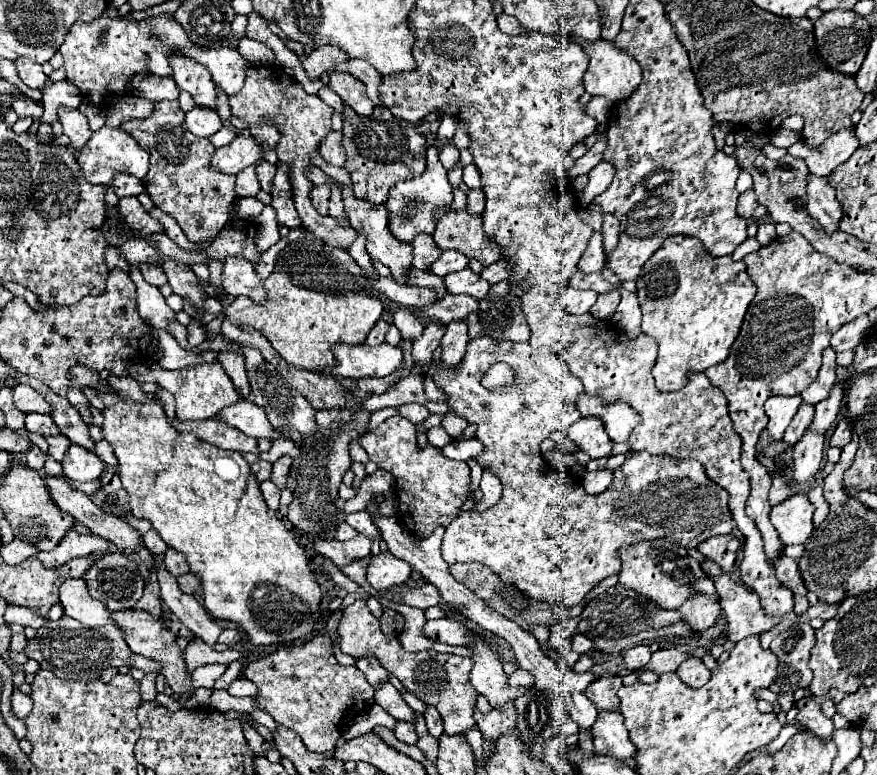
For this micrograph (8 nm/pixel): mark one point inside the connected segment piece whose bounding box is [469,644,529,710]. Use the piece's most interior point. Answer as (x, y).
(487, 676)

